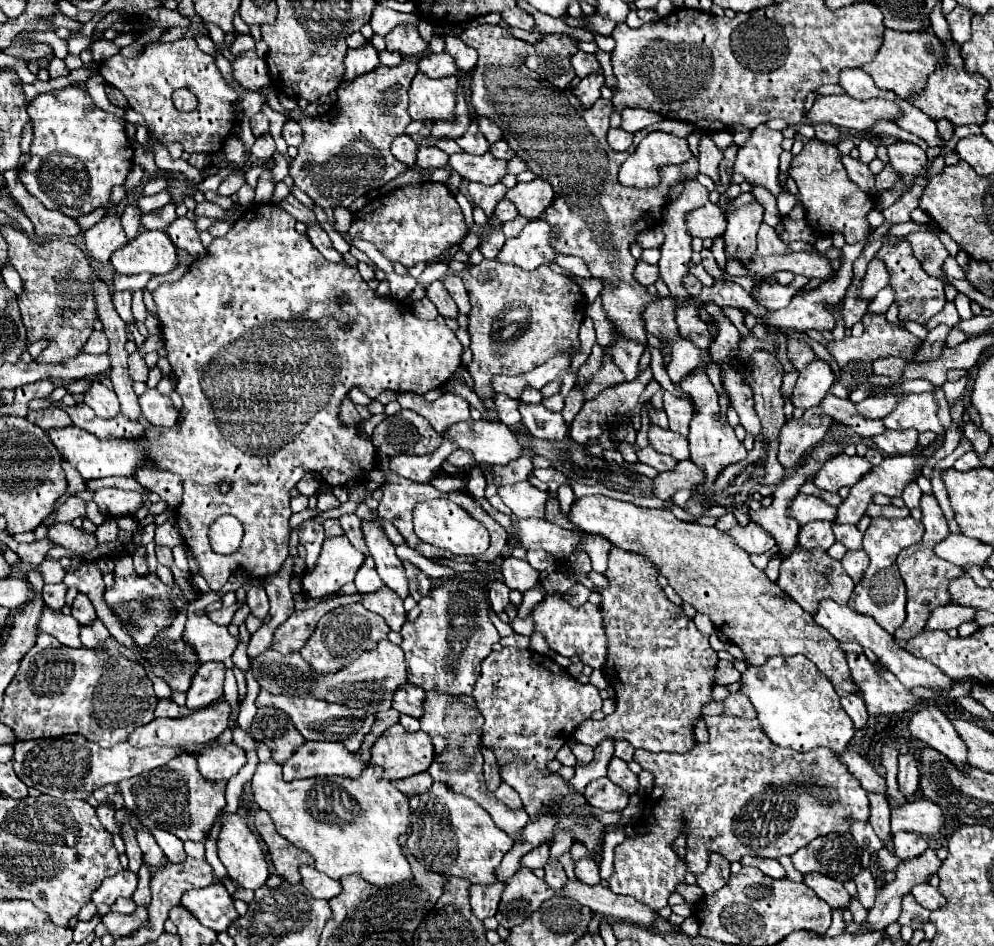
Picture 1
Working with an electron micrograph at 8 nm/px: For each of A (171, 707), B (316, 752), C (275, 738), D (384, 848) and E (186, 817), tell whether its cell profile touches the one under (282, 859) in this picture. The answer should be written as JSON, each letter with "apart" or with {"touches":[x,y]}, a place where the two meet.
{"A":"apart","B":"apart","C":"apart","D":{"touches":[284,836]},"E":"apart"}

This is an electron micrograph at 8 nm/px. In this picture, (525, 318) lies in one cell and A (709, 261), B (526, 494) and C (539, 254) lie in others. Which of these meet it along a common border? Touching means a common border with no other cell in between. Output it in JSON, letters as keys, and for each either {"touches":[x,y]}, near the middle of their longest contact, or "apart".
{"A":"apart","B":"apart","C":{"touches":[519,266]}}

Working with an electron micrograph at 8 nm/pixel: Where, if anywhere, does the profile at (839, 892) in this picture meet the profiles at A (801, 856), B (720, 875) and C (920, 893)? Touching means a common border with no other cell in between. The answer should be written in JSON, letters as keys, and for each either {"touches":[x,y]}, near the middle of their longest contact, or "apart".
{"A":{"touches":[826,876]},"B":"apart","C":"apart"}

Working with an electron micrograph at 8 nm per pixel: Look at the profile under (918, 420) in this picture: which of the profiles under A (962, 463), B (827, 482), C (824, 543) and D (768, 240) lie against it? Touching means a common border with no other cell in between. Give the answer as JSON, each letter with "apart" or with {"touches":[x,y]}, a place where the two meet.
{"A":"apart","B":"apart","C":"apart","D":"apart"}

